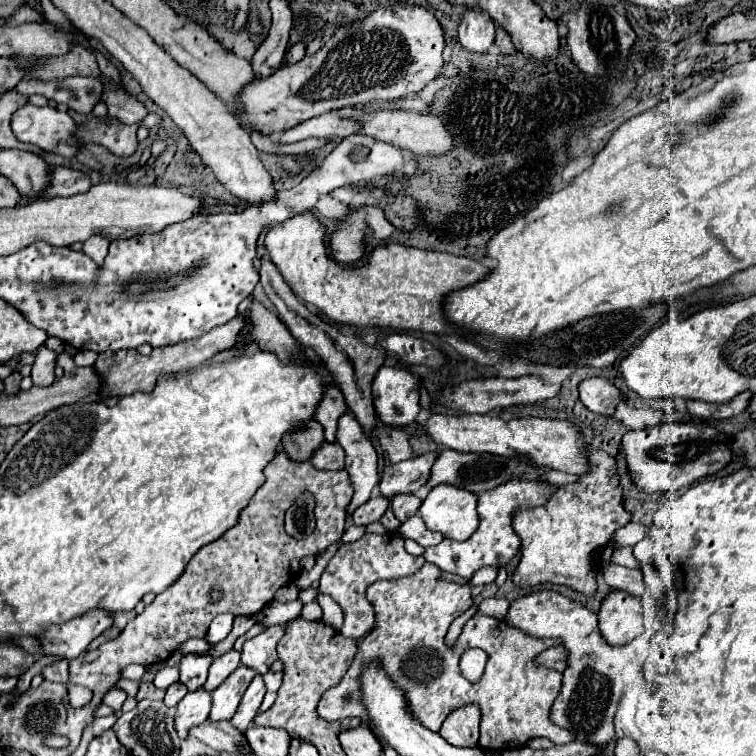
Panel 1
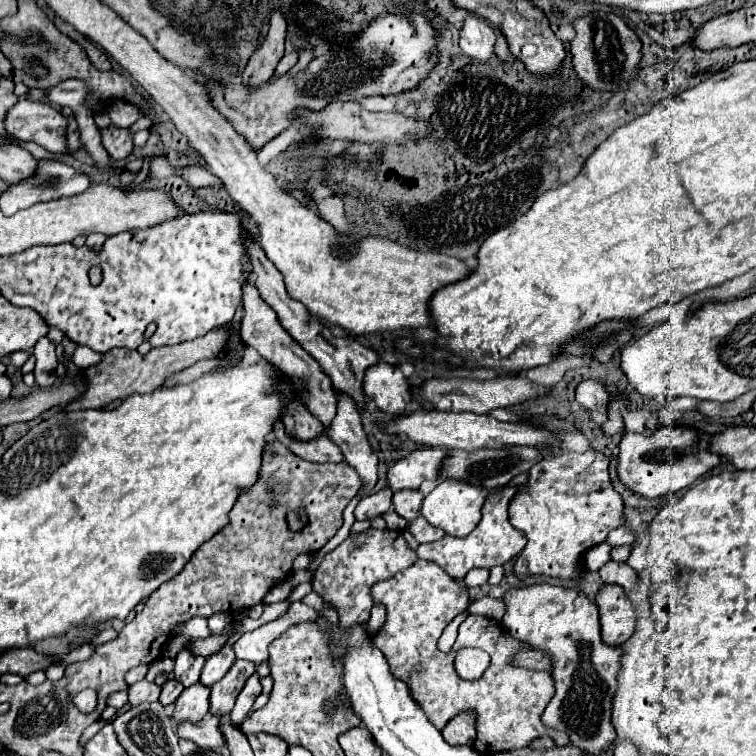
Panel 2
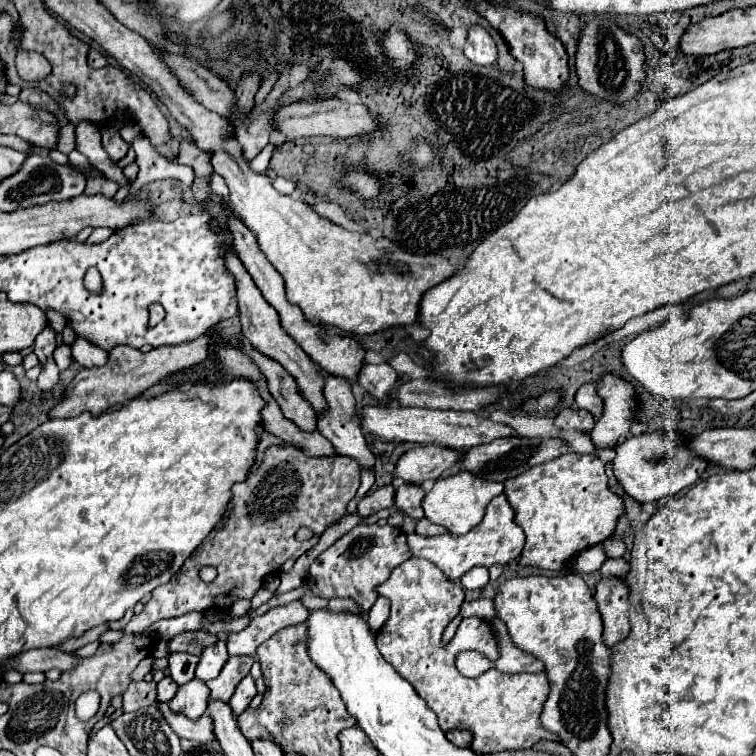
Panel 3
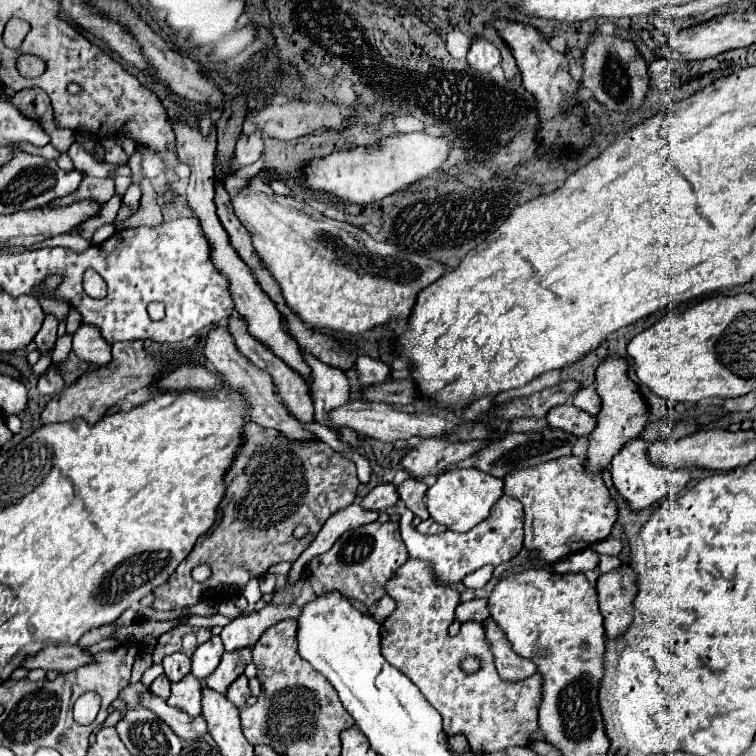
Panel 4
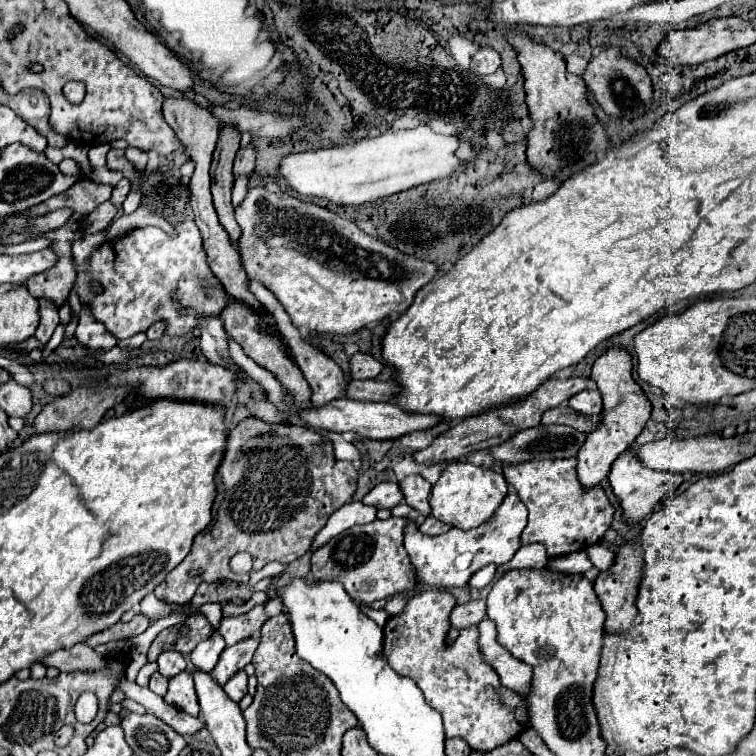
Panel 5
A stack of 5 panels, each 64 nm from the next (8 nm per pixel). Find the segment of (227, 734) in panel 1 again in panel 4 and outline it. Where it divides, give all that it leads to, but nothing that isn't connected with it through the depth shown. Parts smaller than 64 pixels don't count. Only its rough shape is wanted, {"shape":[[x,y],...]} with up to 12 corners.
{"shape":[[152,692],[140,704],[152,710],[184,740],[208,732],[204,716],[190,718]]}

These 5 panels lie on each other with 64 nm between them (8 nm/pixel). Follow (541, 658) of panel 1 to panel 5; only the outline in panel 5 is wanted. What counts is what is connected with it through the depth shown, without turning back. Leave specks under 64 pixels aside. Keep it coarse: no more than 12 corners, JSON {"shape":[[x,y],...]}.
{"shape":[[488,618],[478,624],[478,648],[500,682],[520,696],[530,692],[532,668],[496,642]]}

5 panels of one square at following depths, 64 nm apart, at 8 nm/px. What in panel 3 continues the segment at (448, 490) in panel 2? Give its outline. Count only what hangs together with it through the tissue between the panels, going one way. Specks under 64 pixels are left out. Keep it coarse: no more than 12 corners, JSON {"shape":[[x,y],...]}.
{"shape":[[462,470],[436,480],[422,508],[466,534],[504,484]]}

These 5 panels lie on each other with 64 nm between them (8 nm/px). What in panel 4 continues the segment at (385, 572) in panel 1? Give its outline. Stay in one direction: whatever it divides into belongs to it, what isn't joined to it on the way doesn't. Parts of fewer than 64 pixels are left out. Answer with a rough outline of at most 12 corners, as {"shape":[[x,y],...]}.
{"shape":[[400,524],[344,532],[312,558],[314,594],[372,606],[408,552]]}

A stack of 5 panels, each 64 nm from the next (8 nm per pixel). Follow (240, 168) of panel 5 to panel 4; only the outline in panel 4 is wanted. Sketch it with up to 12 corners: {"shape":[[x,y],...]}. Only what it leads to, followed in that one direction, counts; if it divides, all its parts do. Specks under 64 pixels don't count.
{"shape":[[262,134],[240,136],[234,164],[254,164],[262,156]]}

